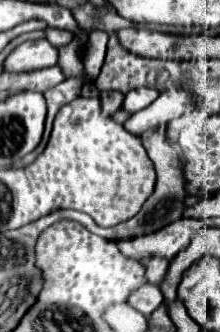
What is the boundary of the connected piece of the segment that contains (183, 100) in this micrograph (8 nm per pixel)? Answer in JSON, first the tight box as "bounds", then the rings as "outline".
{"bounds":[124,90,192,136],"outline":[[[168,90],[168,92],[162,92],[148,108],[132,114],[132,118],[128,118],[124,122],[124,128],[128,132],[140,136],[144,130],[170,122],[172,118],[176,118],[188,110],[192,110],[190,94],[184,90]]]}

